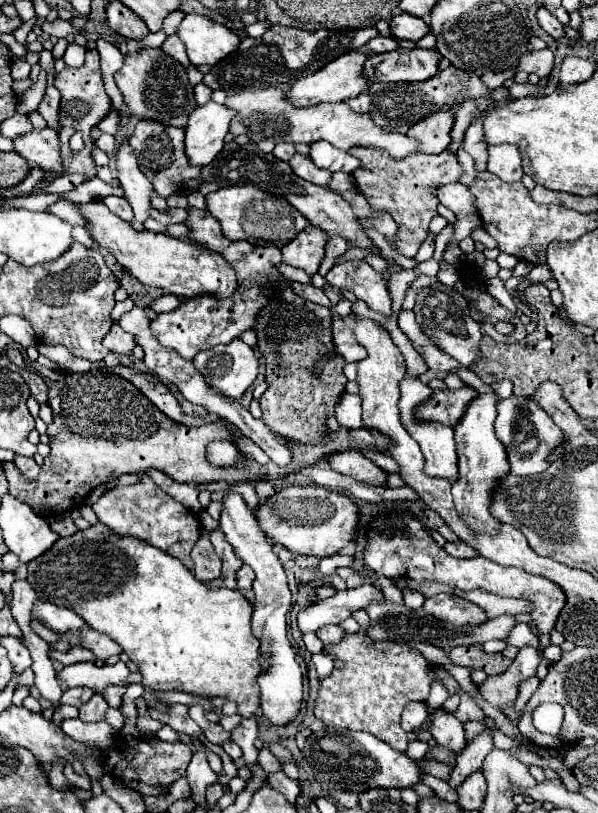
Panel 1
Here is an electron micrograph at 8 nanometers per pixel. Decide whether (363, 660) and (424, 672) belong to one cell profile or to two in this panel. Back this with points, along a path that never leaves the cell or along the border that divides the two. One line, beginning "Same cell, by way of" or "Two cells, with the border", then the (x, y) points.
Same cell, by way of (390, 659)

